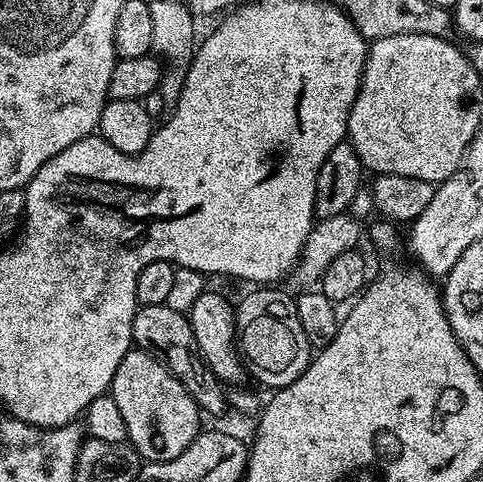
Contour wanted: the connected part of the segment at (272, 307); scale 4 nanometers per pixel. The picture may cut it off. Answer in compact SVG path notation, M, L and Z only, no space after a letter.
M255 287L252 290L252 293L245 294L243 302L238 302L237 305L237 348L244 362L250 366L250 376L252 373L261 384L268 385L268 390L284 389L305 371L305 367L311 362L313 350L297 319L297 307L292 294L282 293L279 287Z

